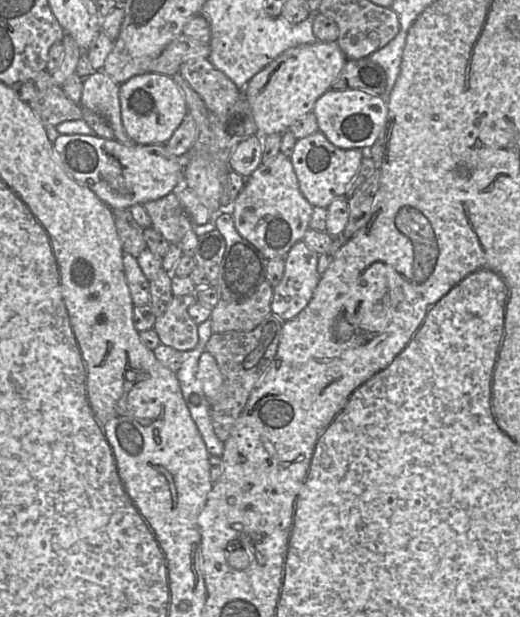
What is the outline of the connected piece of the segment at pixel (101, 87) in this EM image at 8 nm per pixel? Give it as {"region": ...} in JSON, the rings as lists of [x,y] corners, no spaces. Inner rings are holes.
{"region":[[[97,71],[86,77],[79,104],[82,109],[106,118],[114,131],[115,140],[124,144],[129,143],[121,119],[119,84],[109,75]]]}

